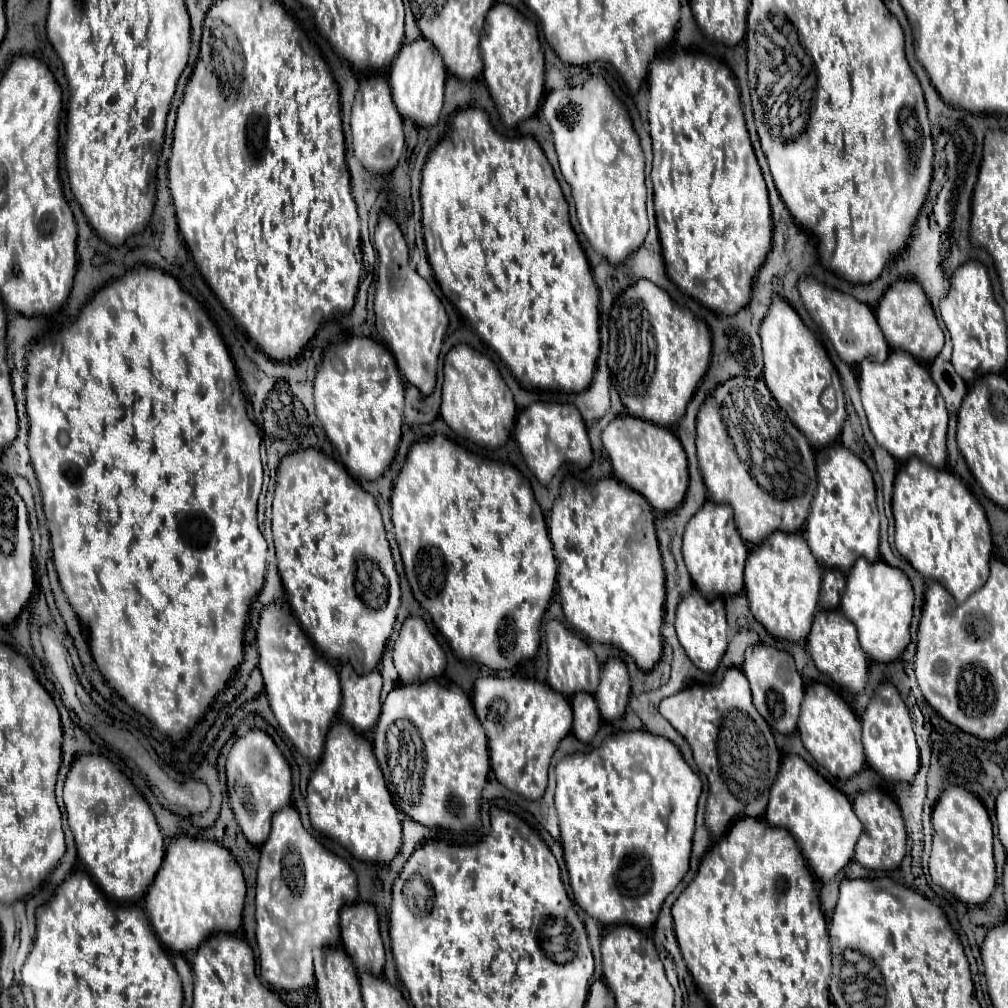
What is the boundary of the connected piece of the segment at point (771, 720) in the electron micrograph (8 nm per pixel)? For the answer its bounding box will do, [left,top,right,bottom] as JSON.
[742,644,804,734]

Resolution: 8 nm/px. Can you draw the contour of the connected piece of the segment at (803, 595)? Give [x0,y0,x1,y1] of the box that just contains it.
[744,530,820,642]

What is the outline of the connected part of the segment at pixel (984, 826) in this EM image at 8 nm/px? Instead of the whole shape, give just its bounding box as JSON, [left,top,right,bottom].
[928,784,996,906]

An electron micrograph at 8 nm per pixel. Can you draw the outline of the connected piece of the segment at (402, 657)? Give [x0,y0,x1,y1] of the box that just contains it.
[392,616,446,684]

